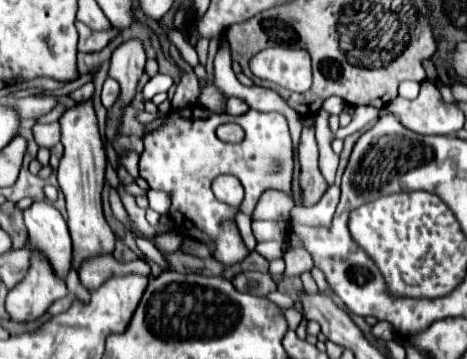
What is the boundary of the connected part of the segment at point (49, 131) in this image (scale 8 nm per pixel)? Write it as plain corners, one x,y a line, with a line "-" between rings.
48,123
48,125
36,125
34,127
34,139
40,147
54,147
60,143
60,123

